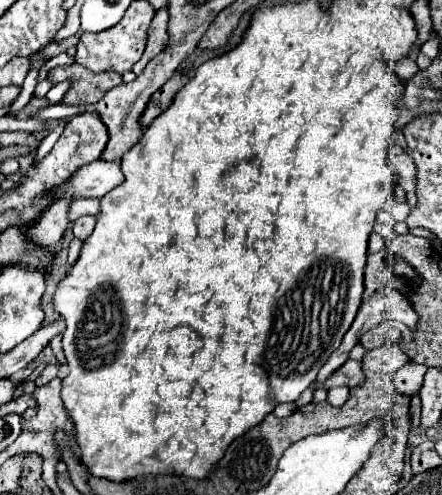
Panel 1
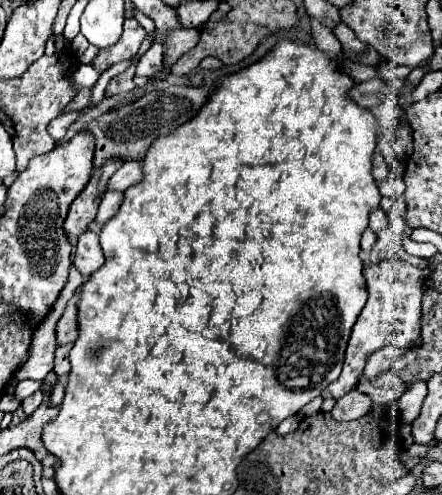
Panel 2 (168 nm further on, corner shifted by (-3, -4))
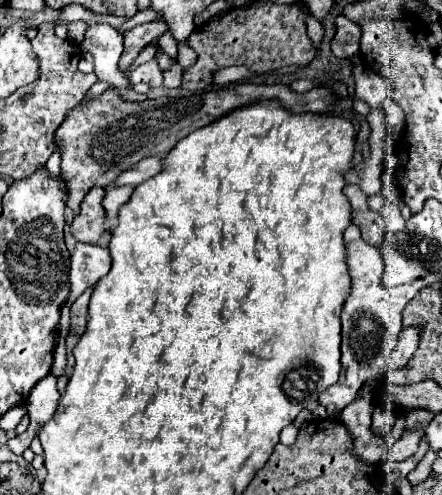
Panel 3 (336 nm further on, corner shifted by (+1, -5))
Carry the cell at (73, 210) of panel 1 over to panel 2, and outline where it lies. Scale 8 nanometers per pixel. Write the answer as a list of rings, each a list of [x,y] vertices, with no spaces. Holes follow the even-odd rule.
[[[106,191],[104,199],[100,201],[100,207],[98,207],[98,213],[96,213],[96,219],[94,219],[94,227],[102,227],[104,223],[108,223],[116,211],[120,209],[122,205],[122,199],[124,199],[124,193],[118,193],[118,191]]]

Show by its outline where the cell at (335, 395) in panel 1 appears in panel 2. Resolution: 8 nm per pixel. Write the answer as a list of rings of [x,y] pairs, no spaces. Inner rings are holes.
[[[350,391],[348,395],[344,395],[344,399],[336,401],[330,415],[336,421],[352,421],[352,419],[360,419],[368,415],[370,409],[372,409],[372,399],[368,395],[360,391]]]

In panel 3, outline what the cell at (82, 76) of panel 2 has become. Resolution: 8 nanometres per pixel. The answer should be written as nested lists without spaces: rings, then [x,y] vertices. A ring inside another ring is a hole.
[[[108,24],[88,26],[84,40],[80,42],[80,50],[94,56],[94,74],[98,76],[98,80],[104,80],[112,86],[131,87],[118,68],[122,54],[122,34],[116,28]]]

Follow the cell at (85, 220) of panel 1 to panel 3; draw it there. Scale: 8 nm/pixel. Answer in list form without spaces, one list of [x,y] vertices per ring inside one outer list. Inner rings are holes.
[[[78,242],[72,252],[70,264],[70,282],[72,302],[90,286],[94,286],[110,270],[110,252],[102,246],[90,246]]]

